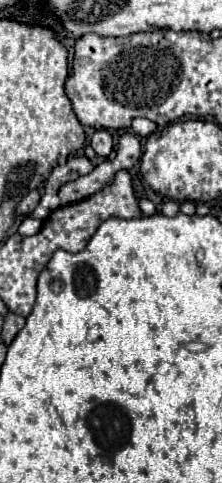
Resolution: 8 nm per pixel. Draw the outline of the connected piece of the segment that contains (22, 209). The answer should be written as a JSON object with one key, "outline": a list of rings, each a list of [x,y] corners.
{"outline":[[[30,191],[20,203],[18,203],[18,209],[16,209],[16,213],[18,215],[26,215],[28,211],[32,211],[34,207],[36,207],[36,203],[40,201],[40,193],[38,191]]]}

